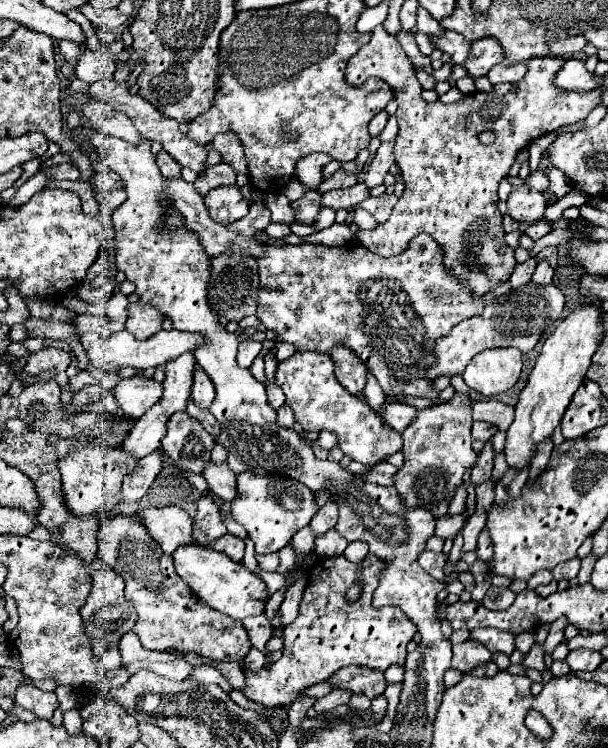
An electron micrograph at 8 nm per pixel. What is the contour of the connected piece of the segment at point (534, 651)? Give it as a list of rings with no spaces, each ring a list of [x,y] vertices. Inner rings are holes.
[[[533,644],[529,654],[525,656],[523,660],[523,666],[529,666],[529,668],[537,668],[537,670],[545,670],[545,664],[543,664],[543,656],[545,656],[545,650],[543,650],[543,644]]]

